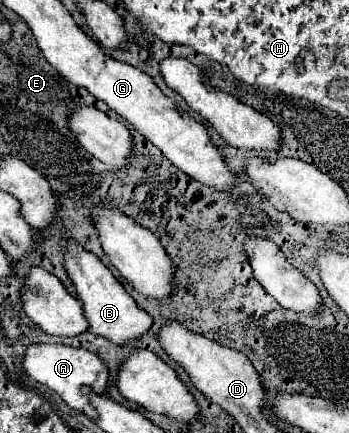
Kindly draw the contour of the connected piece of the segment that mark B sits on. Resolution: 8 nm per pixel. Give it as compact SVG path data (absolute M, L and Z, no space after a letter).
M69 245L69 251L65 255L65 269L75 283L77 297L83 303L83 311L93 333L105 337L115 345L129 345L151 329L153 319L141 307L137 307L133 297L93 253L85 251L81 245Z

